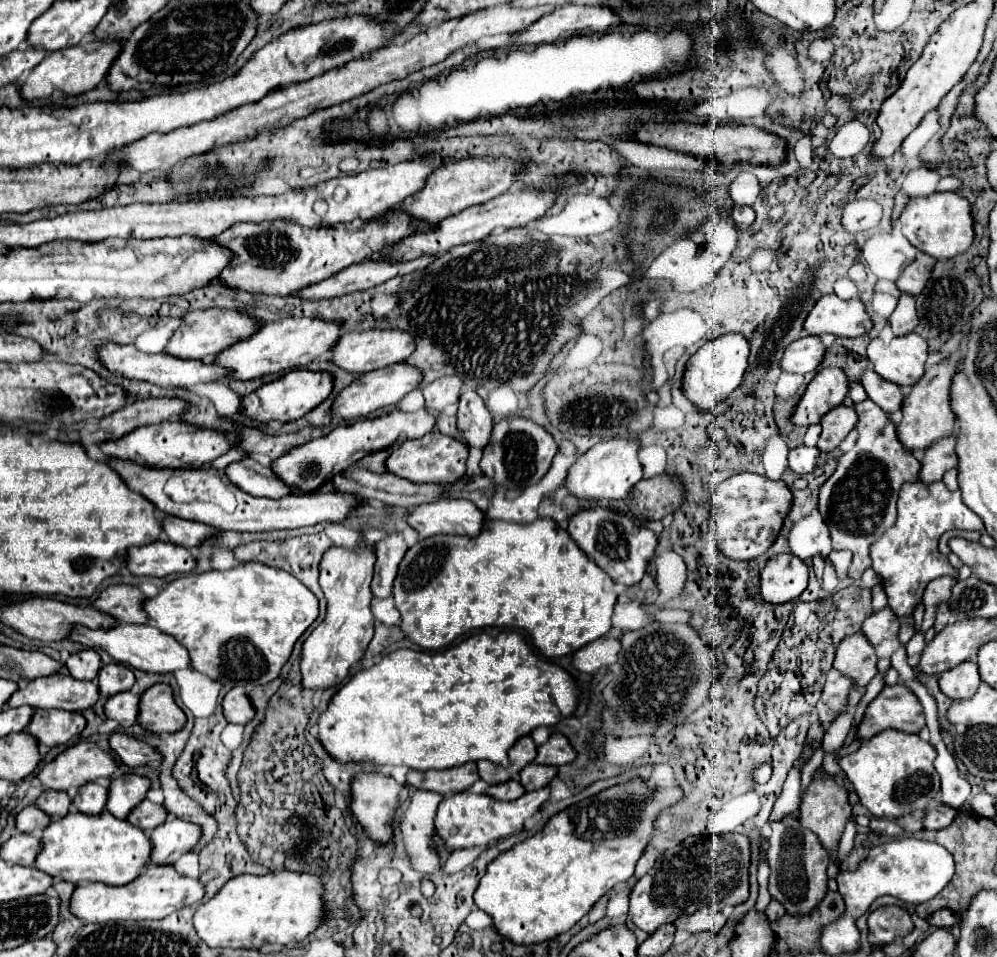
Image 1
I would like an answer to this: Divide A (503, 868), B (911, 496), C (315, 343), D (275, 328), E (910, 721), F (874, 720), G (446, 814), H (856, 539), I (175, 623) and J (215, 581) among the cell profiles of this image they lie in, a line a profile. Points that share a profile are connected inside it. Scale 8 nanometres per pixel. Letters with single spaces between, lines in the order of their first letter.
A
B
C D
E F
G
H
I J

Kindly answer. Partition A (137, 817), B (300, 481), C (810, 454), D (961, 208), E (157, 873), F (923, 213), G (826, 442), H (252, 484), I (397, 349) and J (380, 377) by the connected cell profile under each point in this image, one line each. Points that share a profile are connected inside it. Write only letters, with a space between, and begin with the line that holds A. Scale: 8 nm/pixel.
A
B
C
D F
E
G
H
I
J

